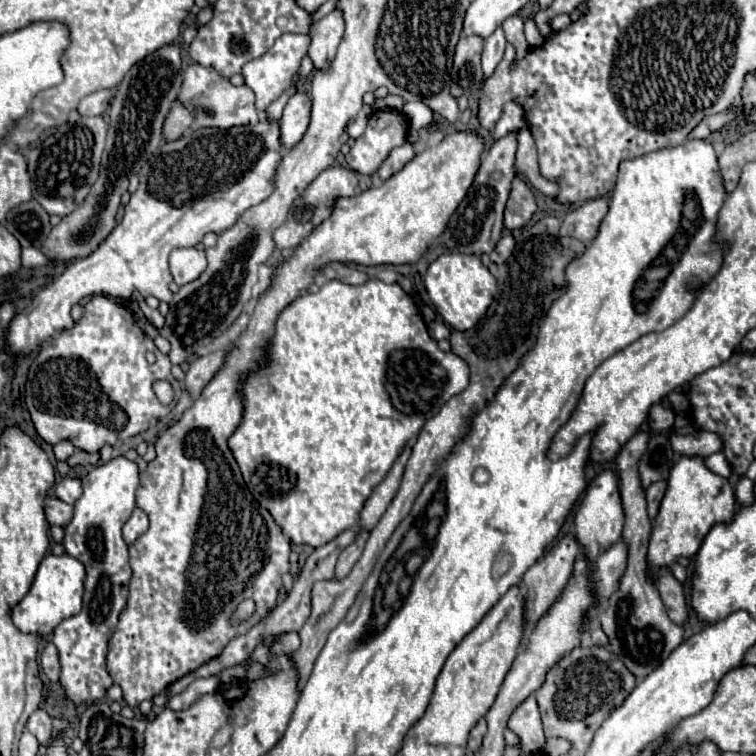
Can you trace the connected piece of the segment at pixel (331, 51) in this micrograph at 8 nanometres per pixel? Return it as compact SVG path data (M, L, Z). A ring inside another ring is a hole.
M334 9L330 15L326 15L324 19L316 21L310 27L308 35L312 37L312 43L308 57L312 59L316 71L326 71L326 67L330 67L330 61L334 59L336 49L340 45L342 33L344 33L344 19L338 9Z

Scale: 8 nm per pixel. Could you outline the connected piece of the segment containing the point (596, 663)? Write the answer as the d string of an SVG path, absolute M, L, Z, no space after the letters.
M592 645L572 649L548 671L546 681L536 691L546 739L564 737L574 749L586 751L596 729L612 709L624 703L626 695L630 695L634 687L634 675L626 671L626 665L608 647Z

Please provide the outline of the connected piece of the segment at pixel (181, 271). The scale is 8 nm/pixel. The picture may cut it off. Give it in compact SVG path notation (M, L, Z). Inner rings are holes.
M176 249L170 255L170 273L176 285L186 285L202 275L206 269L206 253L198 249Z

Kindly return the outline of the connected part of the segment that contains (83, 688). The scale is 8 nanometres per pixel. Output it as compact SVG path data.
M124 455L110 459L108 463L92 469L82 479L84 493L74 505L74 517L66 525L64 547L66 553L80 559L86 567L86 591L82 611L74 617L64 619L54 629L54 645L60 653L62 677L60 685L74 703L94 703L106 697L106 689L112 679L106 671L108 641L118 623L118 615L128 599L128 581L132 577L128 545L122 539L122 527L130 519L136 507L138 487L138 465Z

